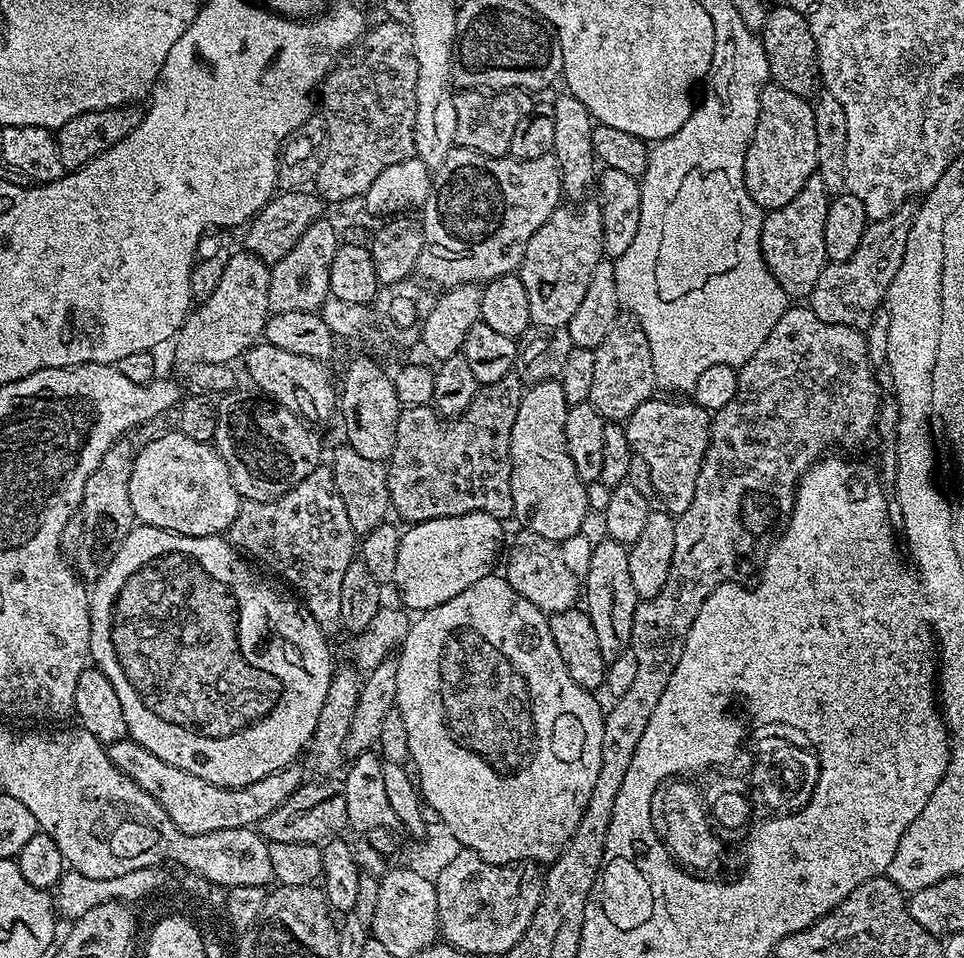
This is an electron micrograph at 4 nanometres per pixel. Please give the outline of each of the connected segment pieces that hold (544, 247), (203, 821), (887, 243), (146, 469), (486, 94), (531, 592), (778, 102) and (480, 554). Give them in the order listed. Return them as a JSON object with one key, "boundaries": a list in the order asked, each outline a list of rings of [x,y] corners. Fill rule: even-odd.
{"boundaries":[[[[585,198],[575,206],[556,208],[554,214],[538,226],[534,238],[526,242],[518,269],[522,286],[526,286],[530,318],[535,327],[563,328],[568,325],[590,287],[590,274],[594,274],[594,266],[598,266],[603,256],[604,223],[595,199]]],[[[130,738],[107,745],[106,751],[110,762],[114,762],[114,766],[118,766],[118,770],[126,773],[142,790],[146,790],[146,794],[150,794],[150,798],[154,798],[158,806],[166,810],[170,822],[174,822],[174,826],[186,834],[210,834],[214,830],[259,825],[260,820],[266,818],[266,814],[271,811],[278,810],[278,806],[282,806],[282,802],[286,802],[286,798],[290,798],[290,794],[294,794],[294,790],[305,779],[303,767],[289,766],[245,788],[223,788],[186,770],[178,770],[178,766],[162,762],[162,758],[154,758],[150,750],[138,746],[138,742]]],[[[909,202],[903,204],[894,214],[881,220],[873,220],[858,242],[858,250],[842,262],[827,263],[814,282],[814,290],[806,297],[807,303],[822,318],[822,322],[841,324],[851,328],[866,329],[874,314],[885,303],[890,282],[902,266],[902,254],[906,254],[906,238],[910,238],[910,226],[914,226],[917,205]]],[[[178,430],[156,436],[137,451],[134,470],[130,474],[130,506],[140,524],[149,524],[183,536],[219,536],[227,533],[242,506],[242,498],[230,478],[226,462],[211,443],[194,442]]],[[[523,88],[460,90],[454,95],[455,147],[474,150],[483,156],[507,157],[518,122],[532,112],[534,100]]],[[[521,527],[506,544],[508,561],[504,564],[502,575],[508,584],[526,598],[526,602],[534,602],[538,610],[545,614],[565,612],[573,607],[576,599],[581,599],[582,584],[577,576],[570,574],[570,570],[563,564],[560,549],[550,538],[542,538],[542,534],[534,534],[526,527]]],[[[769,83],[760,95],[760,117],[754,130],[754,138],[748,143],[744,159],[744,185],[762,210],[771,210],[786,206],[806,186],[811,176],[817,175],[816,155],[818,154],[818,134],[814,134],[814,110],[807,99],[798,94],[790,94],[782,86]]],[[[471,512],[430,519],[405,529],[399,542],[397,569],[392,583],[398,590],[399,603],[412,612],[428,611],[491,575],[496,556],[504,544],[502,528],[503,523],[493,515]]]]}

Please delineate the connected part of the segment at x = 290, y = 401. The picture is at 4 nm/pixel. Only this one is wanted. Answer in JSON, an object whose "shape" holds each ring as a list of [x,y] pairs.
{"shape":[[[257,342],[244,353],[243,364],[249,378],[261,388],[259,391],[265,397],[290,410],[309,425],[317,426],[337,415],[338,388],[334,380],[332,384],[332,376],[321,361],[311,360],[302,354],[289,354],[267,342]]]}

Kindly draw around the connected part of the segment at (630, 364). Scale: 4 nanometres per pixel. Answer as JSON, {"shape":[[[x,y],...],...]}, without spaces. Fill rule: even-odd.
{"shape":[[[620,318],[594,351],[594,378],[590,382],[588,403],[598,410],[598,414],[602,414],[606,422],[628,420],[642,402],[653,399],[655,392],[652,391],[658,388],[646,334],[636,319]]]}

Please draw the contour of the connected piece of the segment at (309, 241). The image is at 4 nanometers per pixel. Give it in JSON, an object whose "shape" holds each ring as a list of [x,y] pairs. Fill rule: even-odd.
{"shape":[[[321,218],[314,221],[302,238],[298,238],[298,246],[286,254],[277,264],[270,268],[270,309],[272,312],[286,310],[302,310],[319,313],[320,307],[330,296],[330,266],[334,266],[334,254],[338,247],[336,228]]]}

